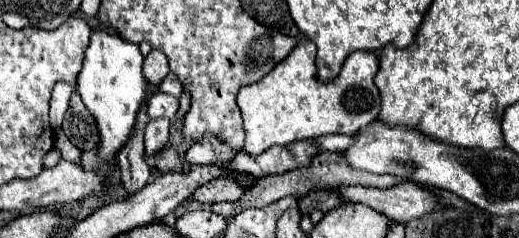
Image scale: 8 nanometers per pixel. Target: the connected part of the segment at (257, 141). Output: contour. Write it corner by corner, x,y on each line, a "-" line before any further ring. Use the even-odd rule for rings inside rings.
301,39
301,43
279,63
271,73
267,73
263,79
251,85
243,85
237,93
237,105
241,109
241,119
245,125
245,145
241,149
223,149
221,139
205,135
199,141
193,141
185,153
187,163
199,163
199,165
209,165
209,163
225,163
231,161
239,151
245,151
249,155
261,155
273,145
289,145
293,141
301,139
317,139
321,135
331,135
331,133
343,133
343,135
355,135
361,127
373,123
379,115
379,91
373,83
373,77
377,73
379,59
375,53
369,51
355,51
347,57
343,63
343,69
339,77
331,83
321,83
317,79
317,67
315,67
315,43
309,39

